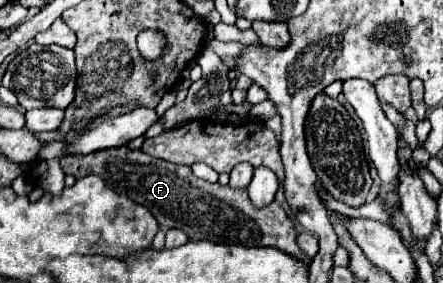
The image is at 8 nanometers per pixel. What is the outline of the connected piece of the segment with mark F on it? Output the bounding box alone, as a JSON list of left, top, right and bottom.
[65,146,311,266]

